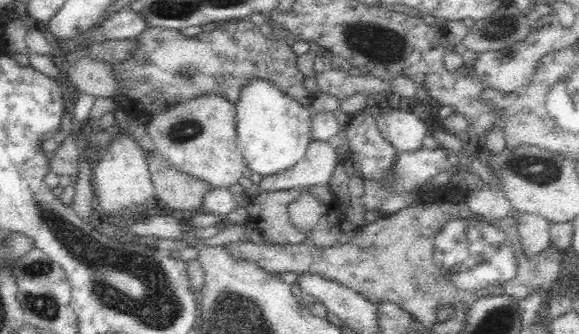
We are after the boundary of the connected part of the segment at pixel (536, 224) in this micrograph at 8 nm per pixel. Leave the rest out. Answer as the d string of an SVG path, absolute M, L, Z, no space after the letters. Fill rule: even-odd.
M514 212L514 218L518 220L518 238L524 258L532 258L542 254L550 242L550 226L552 222L538 216L538 214L526 214L526 212Z

